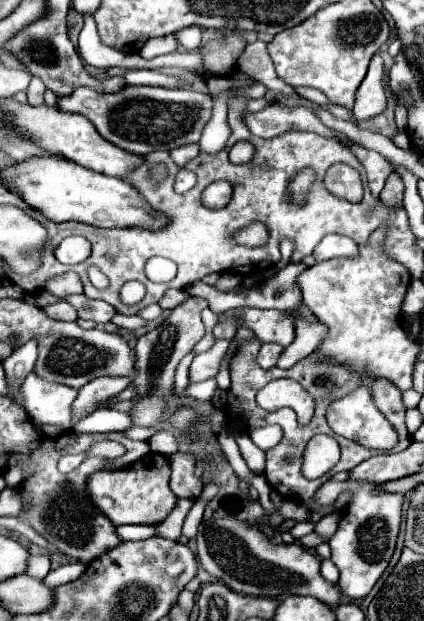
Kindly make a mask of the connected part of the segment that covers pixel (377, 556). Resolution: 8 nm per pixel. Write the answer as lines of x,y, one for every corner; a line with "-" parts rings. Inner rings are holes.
329,480
321,486
314,496
317,505
331,505
337,499
338,489
351,490
355,494
353,502
343,510
341,522
337,532
331,536
329,546
331,546
331,560
339,568
339,588
341,592
351,598
359,600
365,598
379,576
385,572
391,554
395,550
397,534
399,534
399,524
401,524
401,504
399,496
403,494
383,494
377,492
377,484
367,484
367,482
343,482
-
393,496
397,496
393,500
-
361,530
361,534
359,534

